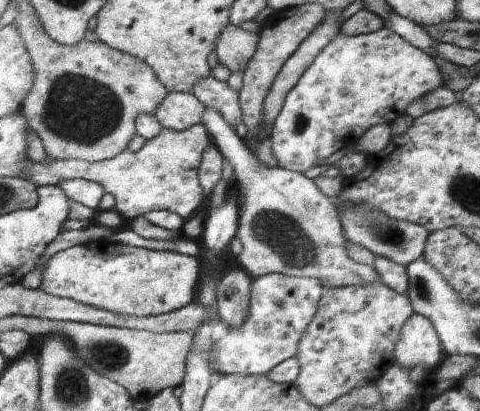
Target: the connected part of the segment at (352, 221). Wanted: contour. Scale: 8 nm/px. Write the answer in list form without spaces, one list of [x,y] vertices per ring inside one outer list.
[[[337,201],[337,210],[348,243],[367,248],[376,257],[386,258],[403,267],[423,253],[426,237],[430,233],[423,226],[389,218],[383,213],[383,210],[368,203],[345,205]]]

